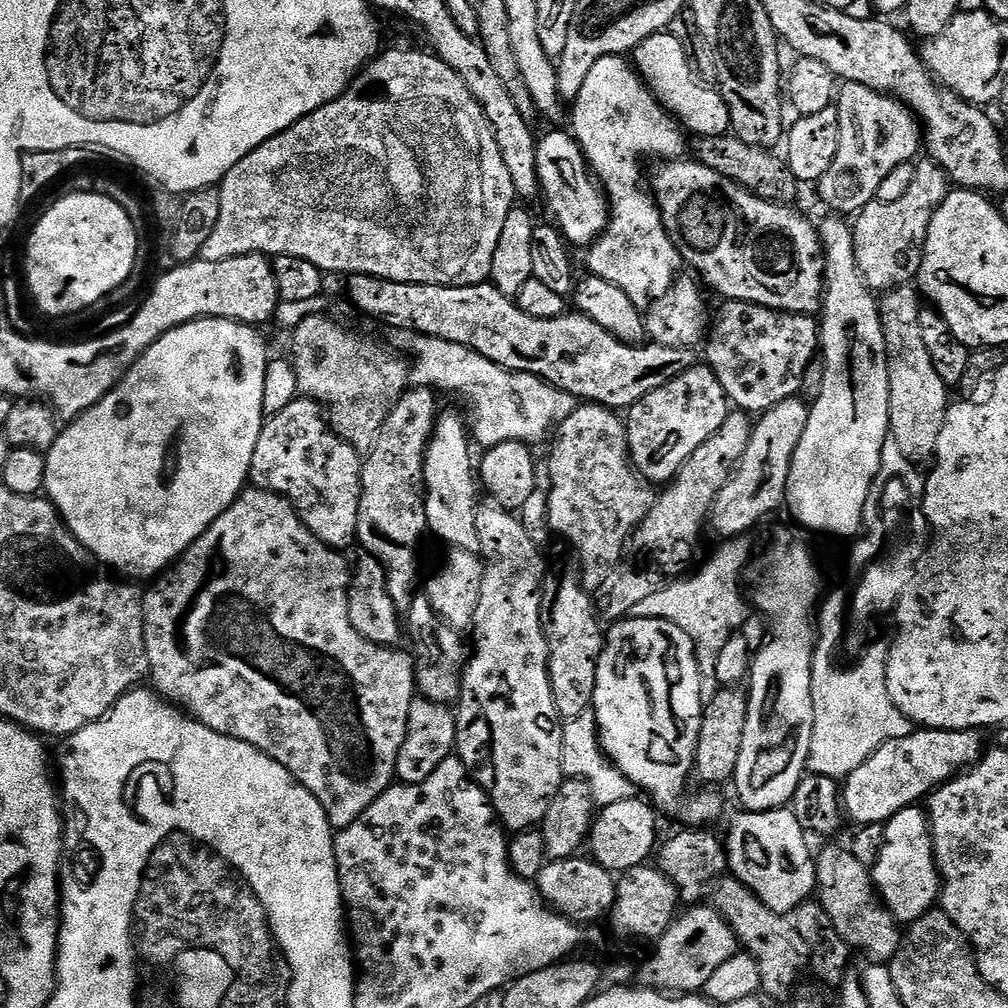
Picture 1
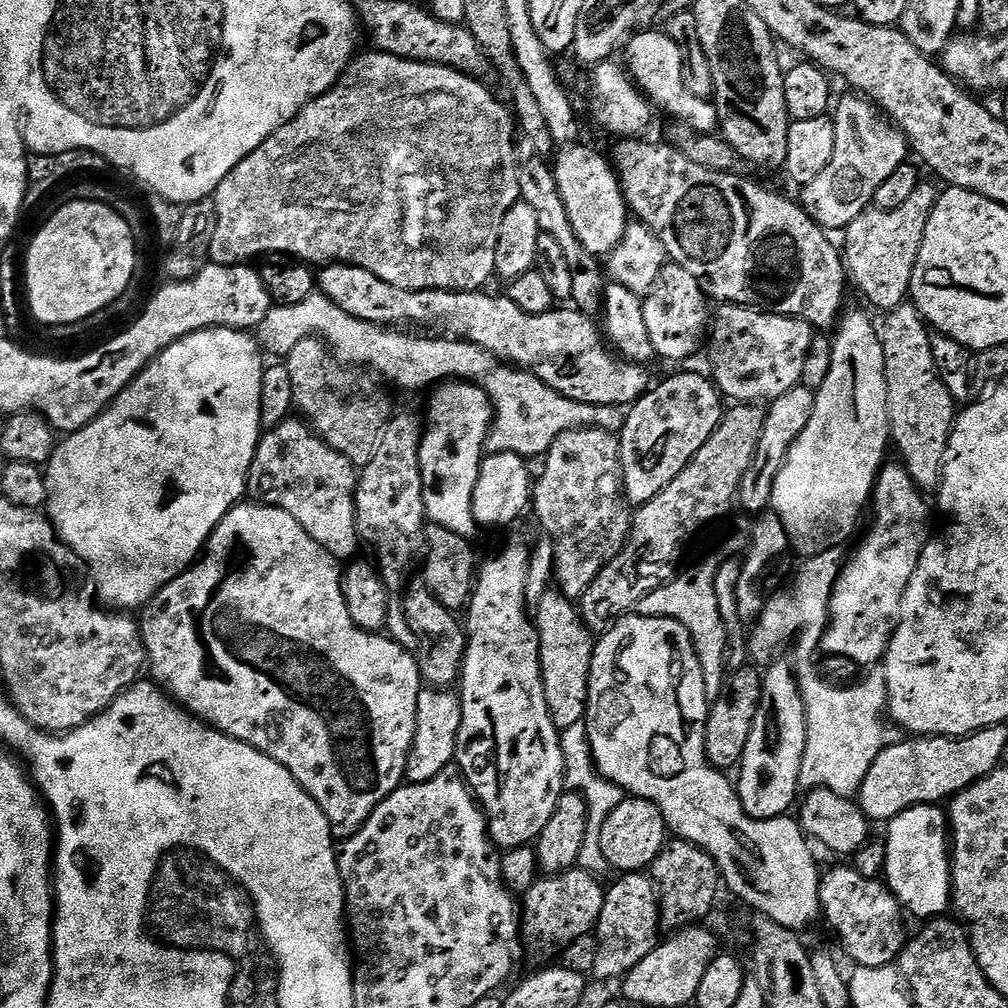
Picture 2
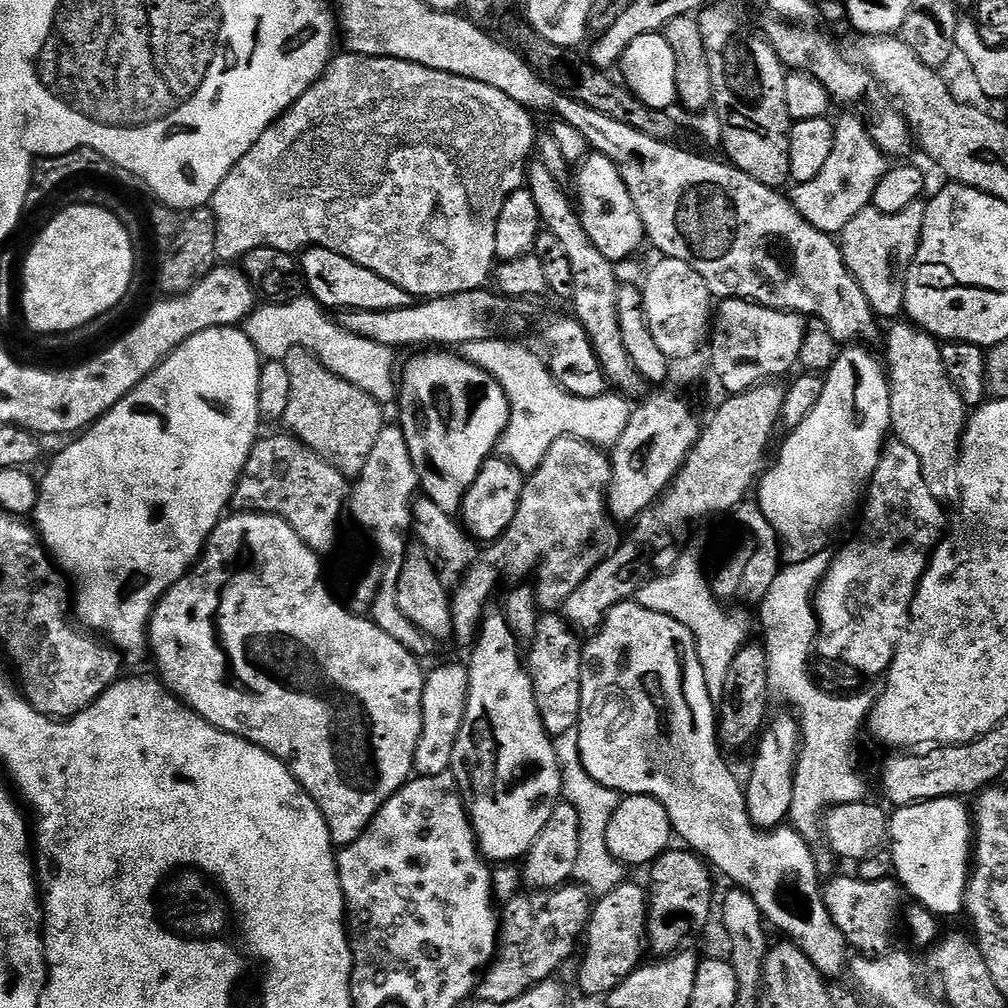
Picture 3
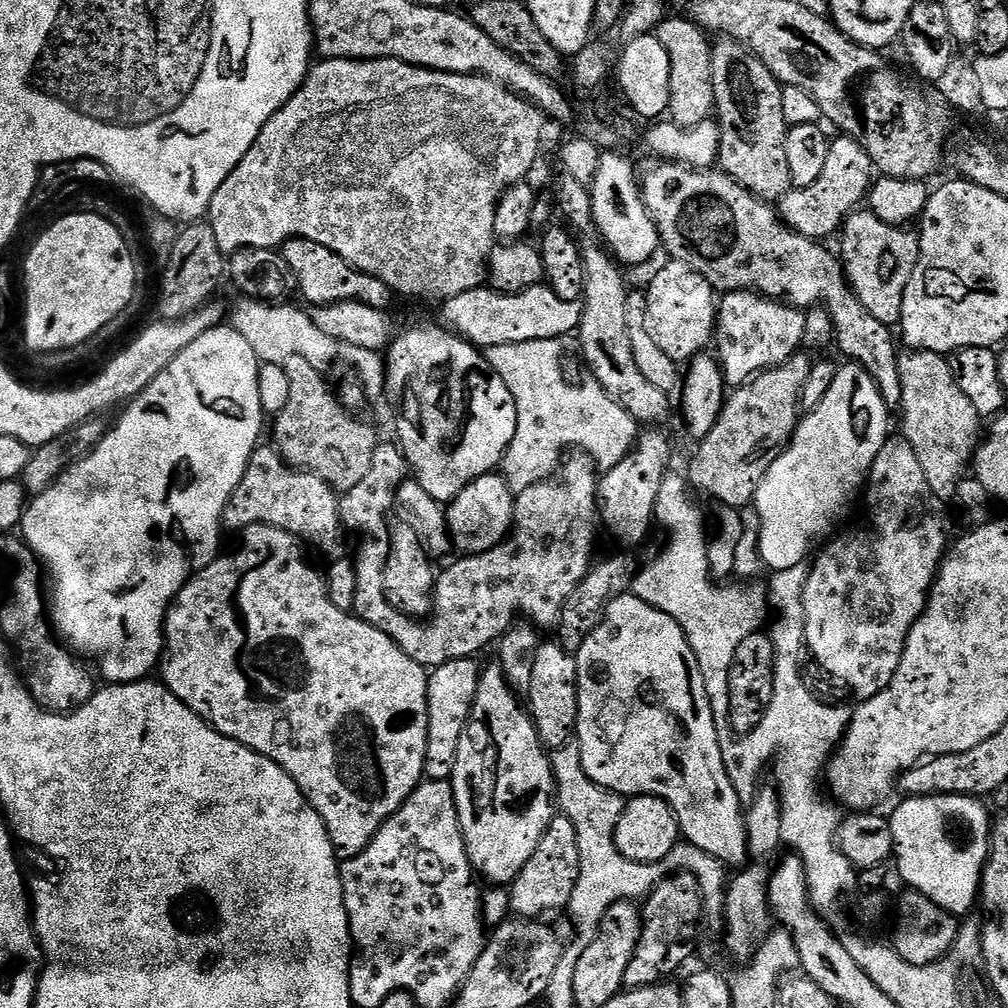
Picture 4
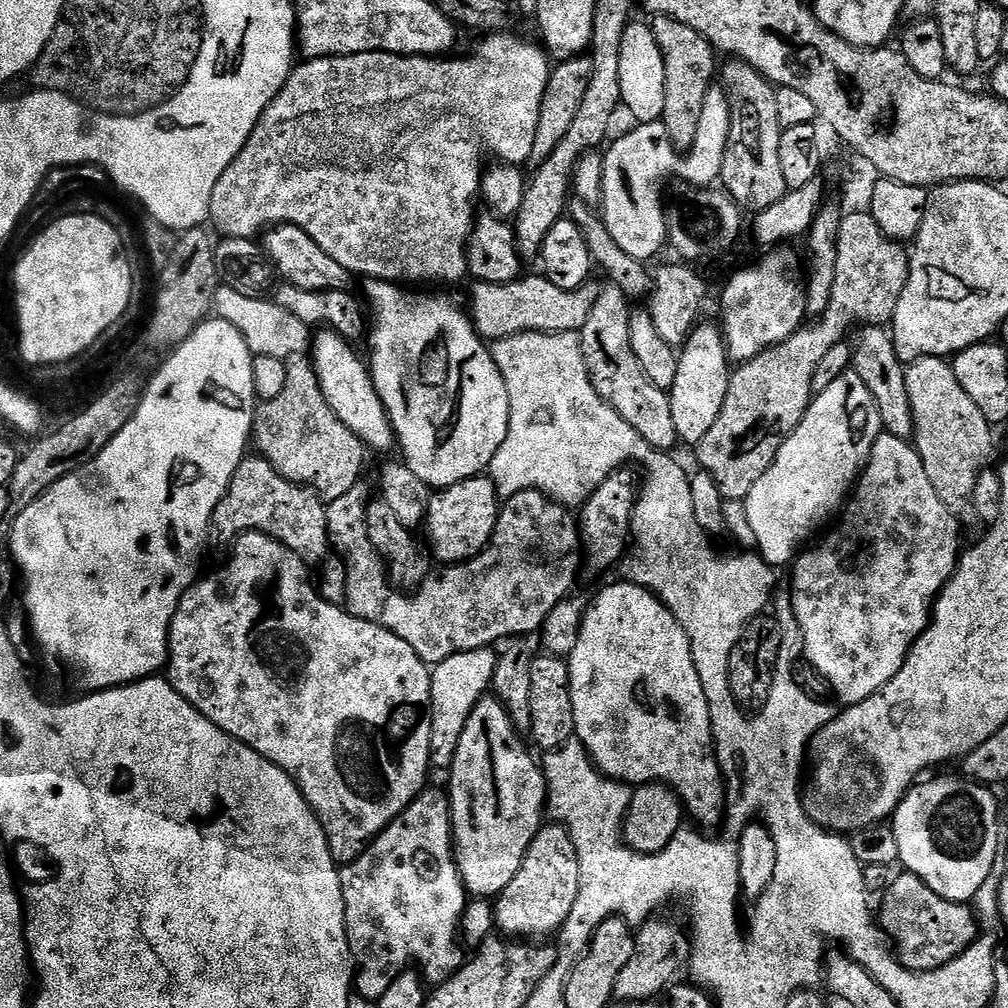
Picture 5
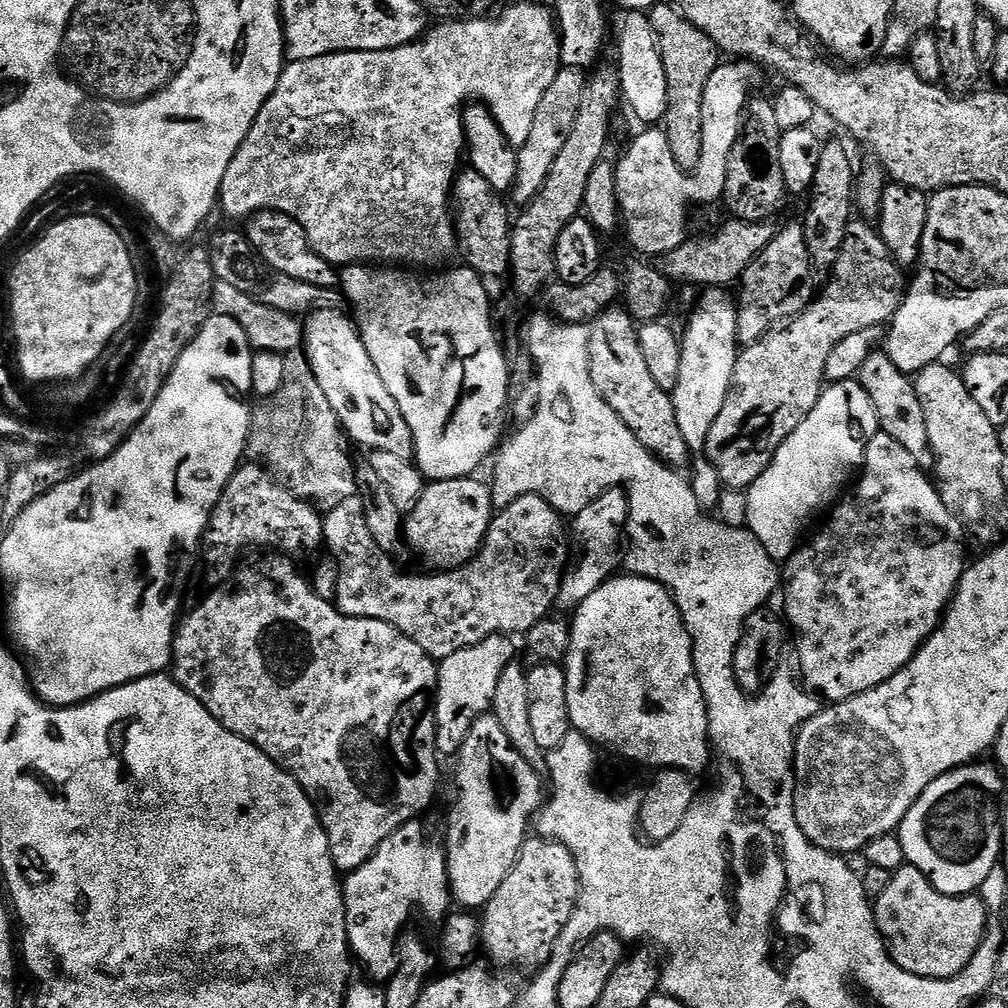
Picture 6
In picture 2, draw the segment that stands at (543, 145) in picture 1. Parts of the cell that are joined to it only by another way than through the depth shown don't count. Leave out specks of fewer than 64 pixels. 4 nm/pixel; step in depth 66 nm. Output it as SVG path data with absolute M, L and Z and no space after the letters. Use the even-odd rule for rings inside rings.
M584 142L564 146L555 153L554 171L562 202L570 214L570 224L578 234L578 240L590 254L604 258L622 242L624 232L630 223L630 209L624 201L624 189L620 186L619 175L600 152L587 148Z

